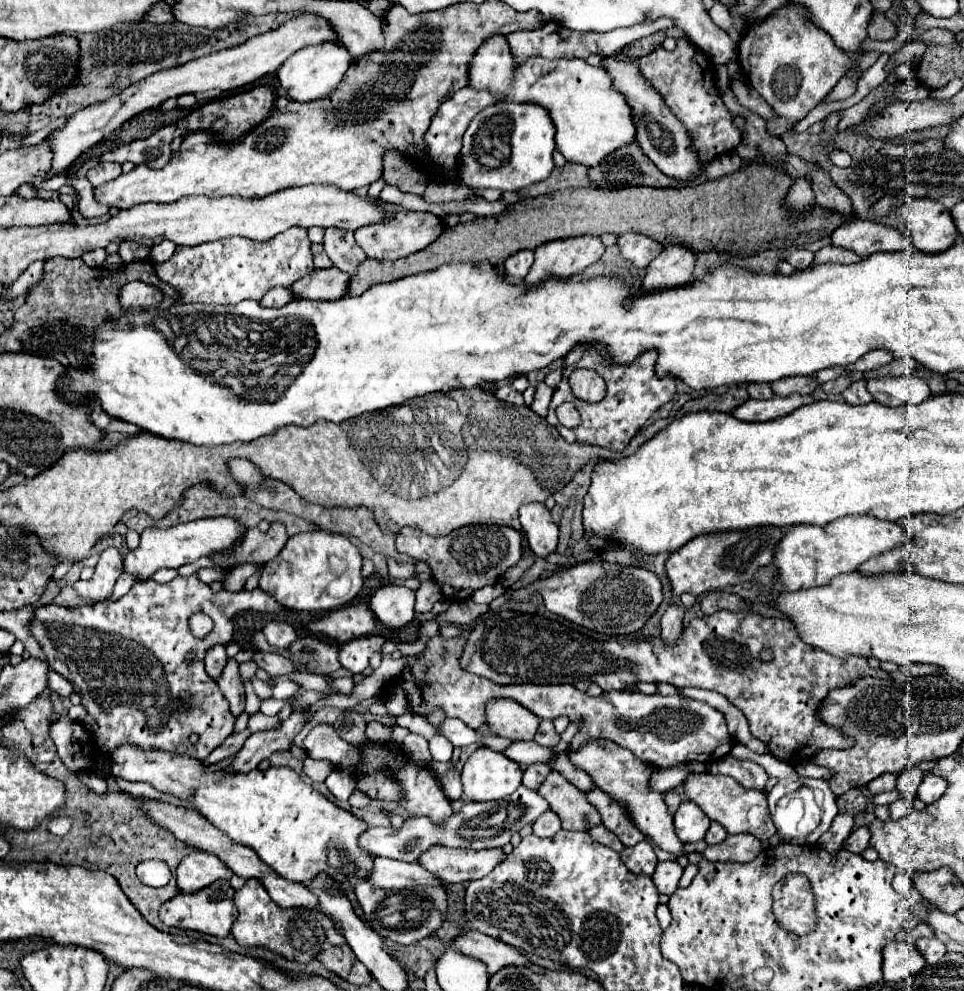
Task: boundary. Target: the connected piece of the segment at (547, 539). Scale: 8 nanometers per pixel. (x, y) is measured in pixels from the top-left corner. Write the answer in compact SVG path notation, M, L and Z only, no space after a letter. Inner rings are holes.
M545 503L521 505L519 521L521 521L521 529L527 537L527 543L537 557L545 557L555 551L557 539L559 539L559 529L553 523L553 517L551 517L549 509L545 507Z

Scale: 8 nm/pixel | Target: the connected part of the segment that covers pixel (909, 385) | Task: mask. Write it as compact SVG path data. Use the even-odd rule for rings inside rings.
M849 372L847 376L852 380L863 380L873 399L881 405L897 407L897 405L917 405L931 397L931 391L923 379L917 375L903 375L903 377L881 377L881 379L865 379L861 372Z

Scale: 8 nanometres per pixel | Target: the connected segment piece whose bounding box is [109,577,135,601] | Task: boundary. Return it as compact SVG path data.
M119 577L117 583L115 583L115 589L113 589L111 597L109 597L109 601L117 601L117 599L121 599L121 597L133 587L133 583L135 583L135 581L129 581L129 577Z

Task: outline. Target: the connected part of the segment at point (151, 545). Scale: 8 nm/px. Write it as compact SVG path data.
M211 517L199 519L193 523L179 523L169 529L145 529L141 533L141 543L137 549L129 549L123 557L123 573L135 575L137 581L151 579L163 567L181 567L185 563L193 563L203 555L213 555L215 551L227 549L231 541L237 541L243 535L245 527L233 517Z

